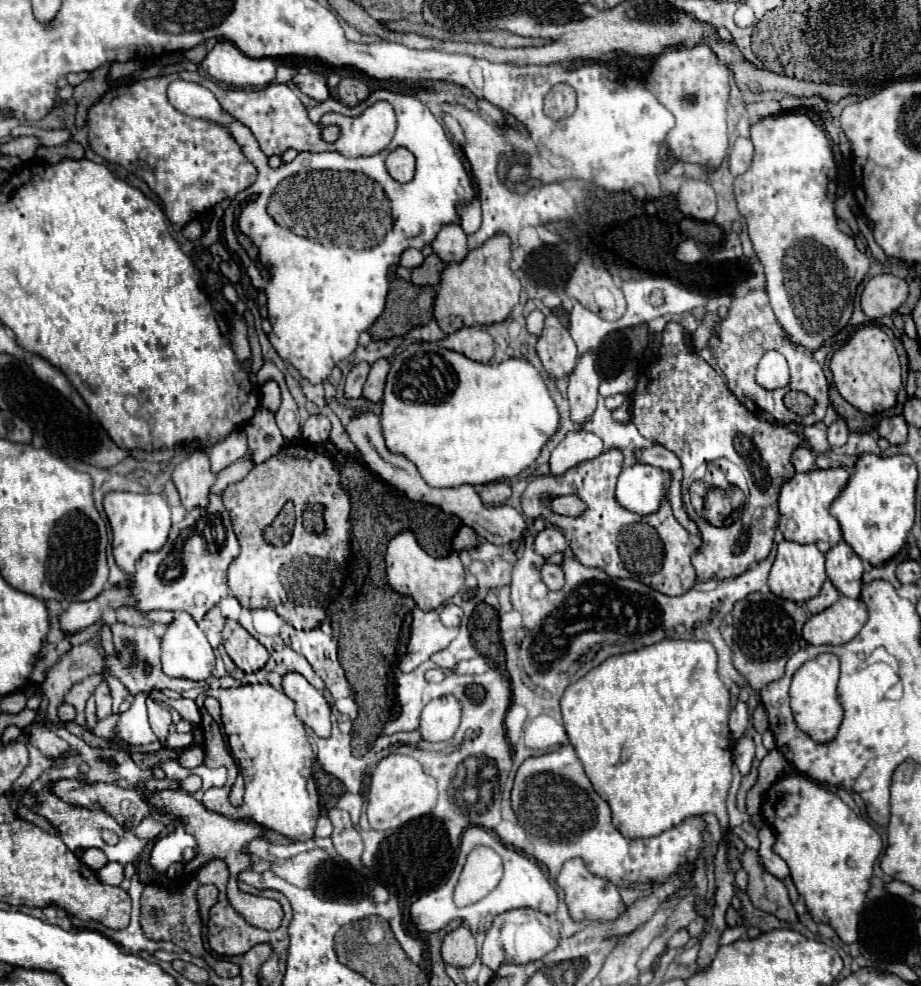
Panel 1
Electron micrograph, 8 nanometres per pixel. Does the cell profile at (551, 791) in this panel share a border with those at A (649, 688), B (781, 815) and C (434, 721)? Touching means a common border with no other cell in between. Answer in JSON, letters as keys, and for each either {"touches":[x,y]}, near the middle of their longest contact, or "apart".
{"A":{"touches":[611,809]},"B":"apart","C":"apart"}

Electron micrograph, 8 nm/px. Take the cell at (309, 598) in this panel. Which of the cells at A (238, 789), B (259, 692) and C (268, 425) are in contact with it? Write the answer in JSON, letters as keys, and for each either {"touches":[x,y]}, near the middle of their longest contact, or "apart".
{"A":"apart","B":"apart","C":{"touches":[271,456]}}

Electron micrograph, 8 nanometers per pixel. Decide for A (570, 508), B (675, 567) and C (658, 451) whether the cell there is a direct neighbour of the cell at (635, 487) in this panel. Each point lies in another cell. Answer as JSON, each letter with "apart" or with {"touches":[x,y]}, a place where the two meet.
{"A":"apart","B":{"touches":[625,507]},"C":{"touches":[657,466]}}

